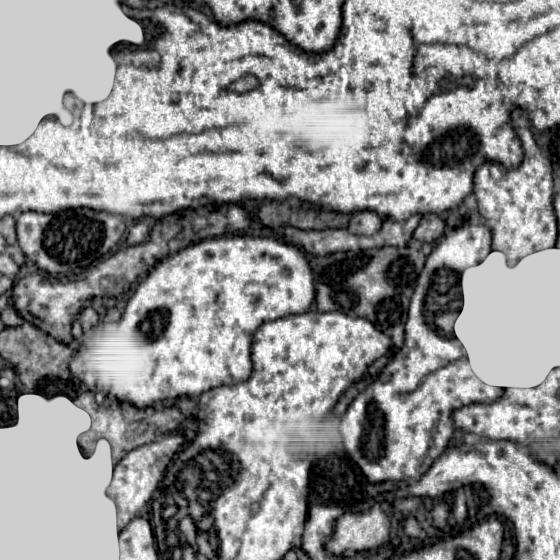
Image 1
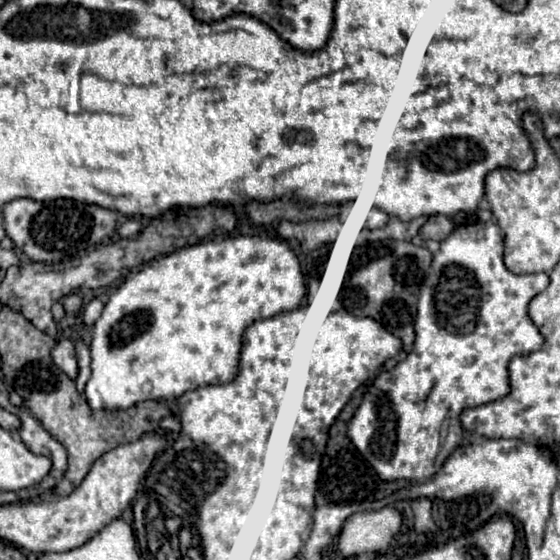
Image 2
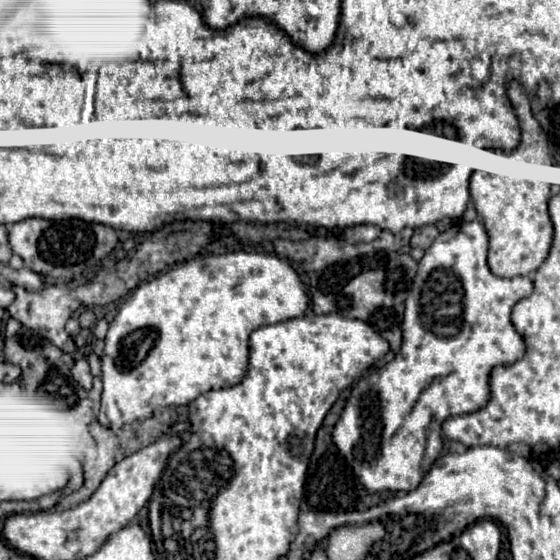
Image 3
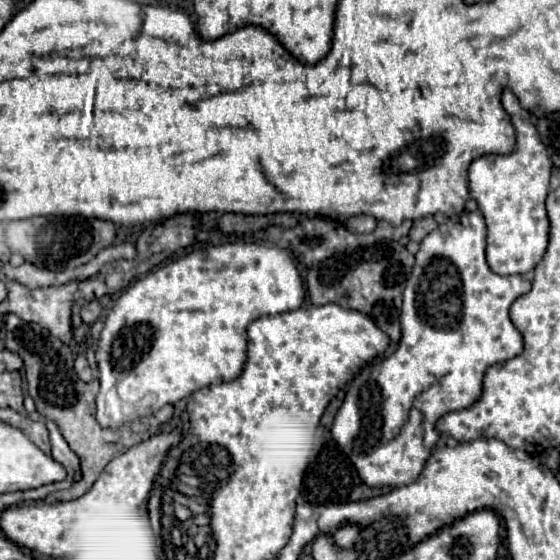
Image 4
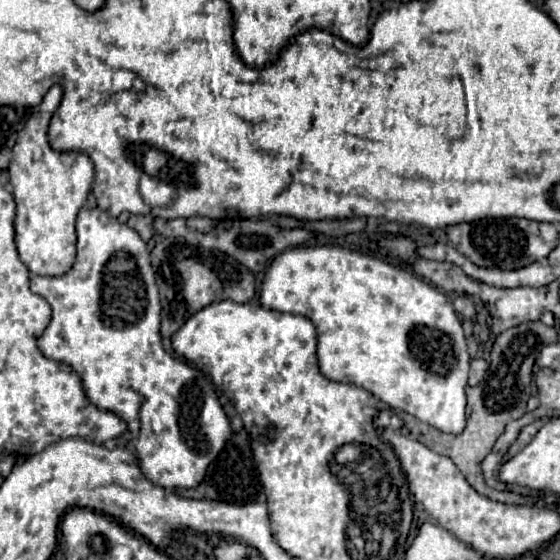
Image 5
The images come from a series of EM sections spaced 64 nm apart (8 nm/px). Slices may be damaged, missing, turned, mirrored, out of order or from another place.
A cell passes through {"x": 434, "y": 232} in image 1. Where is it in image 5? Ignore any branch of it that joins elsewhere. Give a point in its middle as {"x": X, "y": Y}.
{"x": 143, "y": 224}

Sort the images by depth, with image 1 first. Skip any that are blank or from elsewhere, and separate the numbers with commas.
1, 2, 3, 4, 5

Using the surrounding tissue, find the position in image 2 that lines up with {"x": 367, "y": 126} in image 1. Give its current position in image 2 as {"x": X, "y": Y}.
{"x": 360, "y": 120}

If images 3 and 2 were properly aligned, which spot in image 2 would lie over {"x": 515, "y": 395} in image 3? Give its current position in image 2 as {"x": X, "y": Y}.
{"x": 530, "y": 386}

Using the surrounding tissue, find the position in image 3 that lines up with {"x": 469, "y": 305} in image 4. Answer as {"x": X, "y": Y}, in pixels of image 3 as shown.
{"x": 469, "y": 309}

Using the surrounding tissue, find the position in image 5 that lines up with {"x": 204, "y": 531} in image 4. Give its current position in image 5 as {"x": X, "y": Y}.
{"x": 355, "y": 531}

